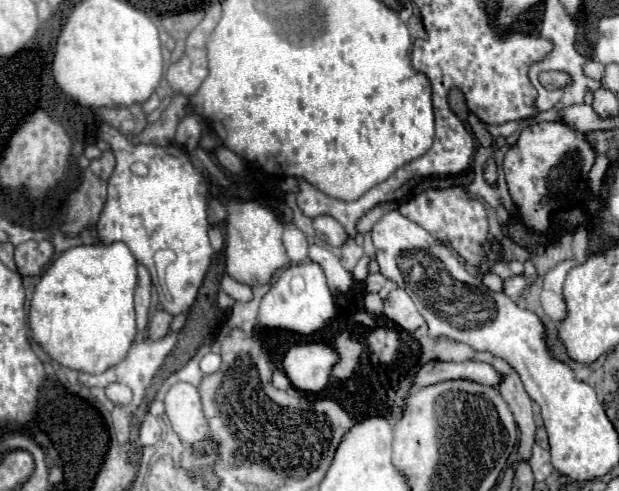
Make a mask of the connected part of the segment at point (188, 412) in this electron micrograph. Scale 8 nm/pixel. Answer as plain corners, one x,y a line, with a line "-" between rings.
176,383
166,393
164,405
174,431
180,435
184,443
192,445
198,451
208,451
208,453
216,449
214,443
204,441
204,437
208,437
208,423
202,413
200,393
194,385

